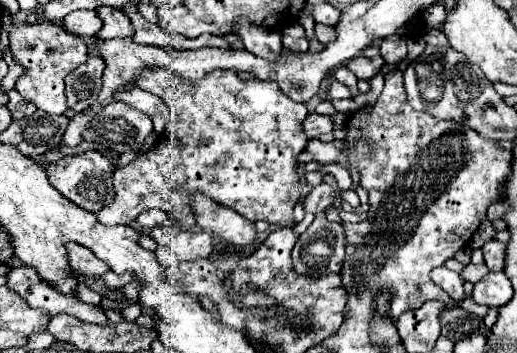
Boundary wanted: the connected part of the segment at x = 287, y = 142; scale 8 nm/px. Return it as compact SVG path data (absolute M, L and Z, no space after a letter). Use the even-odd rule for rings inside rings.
M153 68L153 70L145 70L141 72L141 76L137 76L135 84L141 88L141 90L147 90L151 94L157 94L159 98L163 98L163 102L167 104L167 108L173 112L173 120L171 120L171 126L167 130L167 136L163 136L165 140L159 140L157 146L145 154L145 156L139 156L135 158L131 164L127 164L125 168L119 168L115 170L113 174L113 188L115 188L115 198L111 204L103 206L99 212L97 212L97 218L101 224L105 226L115 226L115 224L131 224L141 212L145 210L151 210L151 208L161 208L165 210L171 218L175 218L177 222L181 222L185 228L189 226L195 226L195 216L189 208L189 192L193 190L203 190L205 194L209 194L213 200L217 200L219 204L225 204L229 208L233 208L235 212L239 212L241 216L245 216L247 220L255 222L255 220L265 220L269 224L275 224L275 226L293 226L293 206L297 204L297 200L301 198L301 190L303 186L299 184L301 182L301 170L297 168L297 154L305 150L305 144L307 144L307 136L301 132L301 122L305 120L305 116L309 114L307 106L305 104L299 104L299 102L293 102L289 100L279 88L277 84L269 84L269 82L261 82L261 80L239 80L237 74L233 72L225 72L225 70L217 70L217 72L211 72L209 76L205 76L205 80L195 80L195 82L189 82L189 80L181 80L177 78L175 72L171 72L169 68Z

